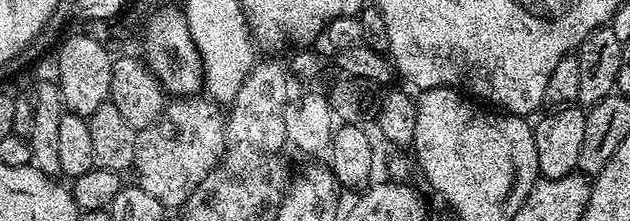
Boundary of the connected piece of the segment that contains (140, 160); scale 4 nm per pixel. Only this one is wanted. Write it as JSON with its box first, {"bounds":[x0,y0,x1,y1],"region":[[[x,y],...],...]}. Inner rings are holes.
{"bounds":[133,95,225,203],"region":[[[207,95],[172,101],[175,102],[166,106],[158,121],[136,132],[133,173],[139,176],[139,188],[158,201],[183,203],[211,169],[220,164],[225,150],[225,113]]]}

